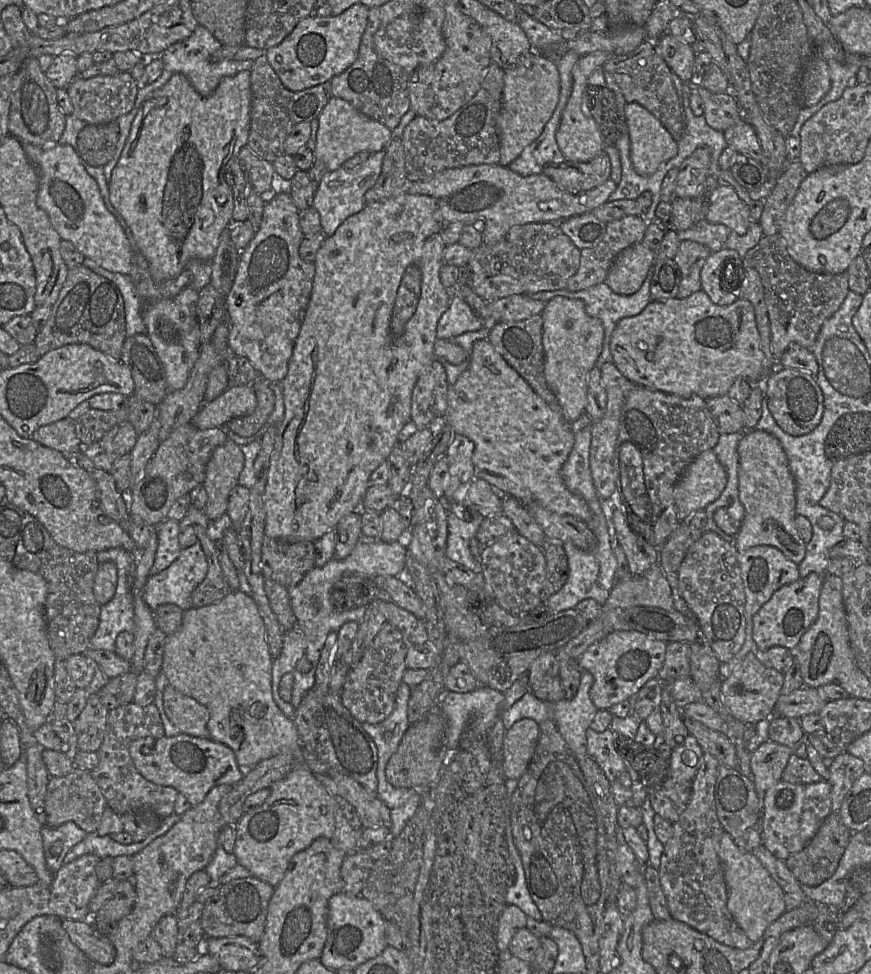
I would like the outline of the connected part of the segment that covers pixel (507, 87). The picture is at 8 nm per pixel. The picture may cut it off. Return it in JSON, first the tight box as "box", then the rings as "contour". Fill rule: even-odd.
{"box":[497,52,560,167],"contour":[[[537,52],[528,54],[516,67],[504,71],[497,133],[500,147],[499,164],[509,167],[524,148],[541,135],[551,119],[559,102],[560,76],[556,62]]]}

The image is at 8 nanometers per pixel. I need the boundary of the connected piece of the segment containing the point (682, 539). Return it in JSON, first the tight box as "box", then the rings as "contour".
{"box":[659,521,703,620],"contour":[[[681,521],[664,545],[659,548],[659,564],[671,587],[674,608],[694,620],[696,616],[679,590],[679,569],[688,549],[702,536],[703,531],[691,527],[687,521]]]}

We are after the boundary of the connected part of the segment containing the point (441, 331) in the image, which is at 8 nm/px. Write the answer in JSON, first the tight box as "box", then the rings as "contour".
{"box":[436,293,490,384],"contour":[[[452,293],[449,308],[440,317],[436,335],[438,339],[452,340],[465,351],[465,360],[458,365],[440,360],[443,364],[447,382],[455,384],[471,360],[473,344],[482,339],[488,339],[490,328],[484,326],[482,318],[477,316],[467,302],[457,293]]]}

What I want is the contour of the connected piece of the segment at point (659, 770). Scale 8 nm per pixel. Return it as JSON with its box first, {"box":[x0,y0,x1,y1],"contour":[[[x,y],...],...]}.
{"box":[620,739,672,789],"contour":[[[632,739],[620,741],[624,761],[640,775],[641,782],[648,789],[660,789],[672,776],[671,762],[659,754],[657,748],[646,748]]]}

